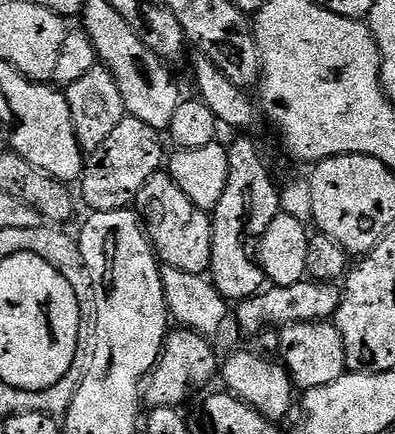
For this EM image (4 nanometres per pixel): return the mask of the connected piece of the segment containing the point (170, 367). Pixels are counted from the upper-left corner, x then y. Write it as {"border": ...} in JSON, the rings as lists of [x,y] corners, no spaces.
{"border":[[[175,329],[163,342],[163,353],[155,370],[145,383],[145,403],[148,408],[184,406],[183,402],[190,397],[191,391],[199,391],[211,378],[216,378],[221,367],[221,359],[215,356],[211,348],[212,340],[190,329]]]}

